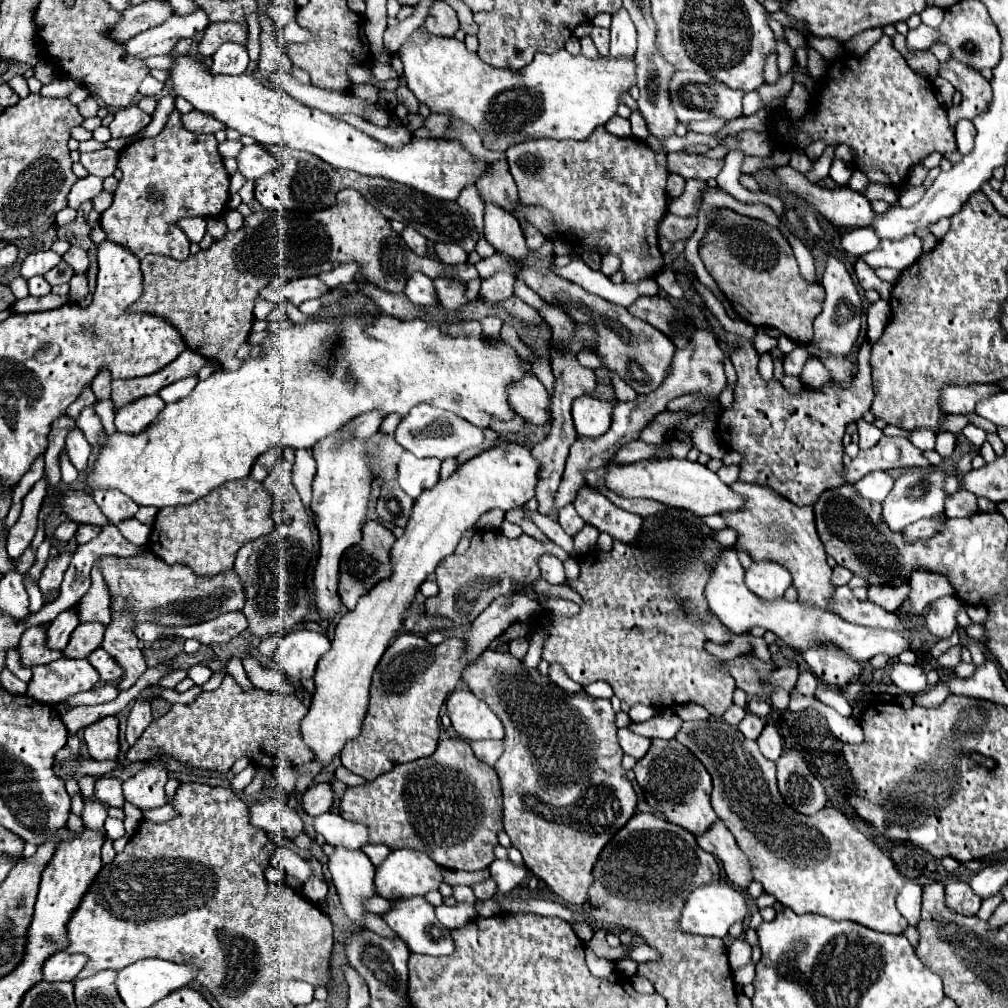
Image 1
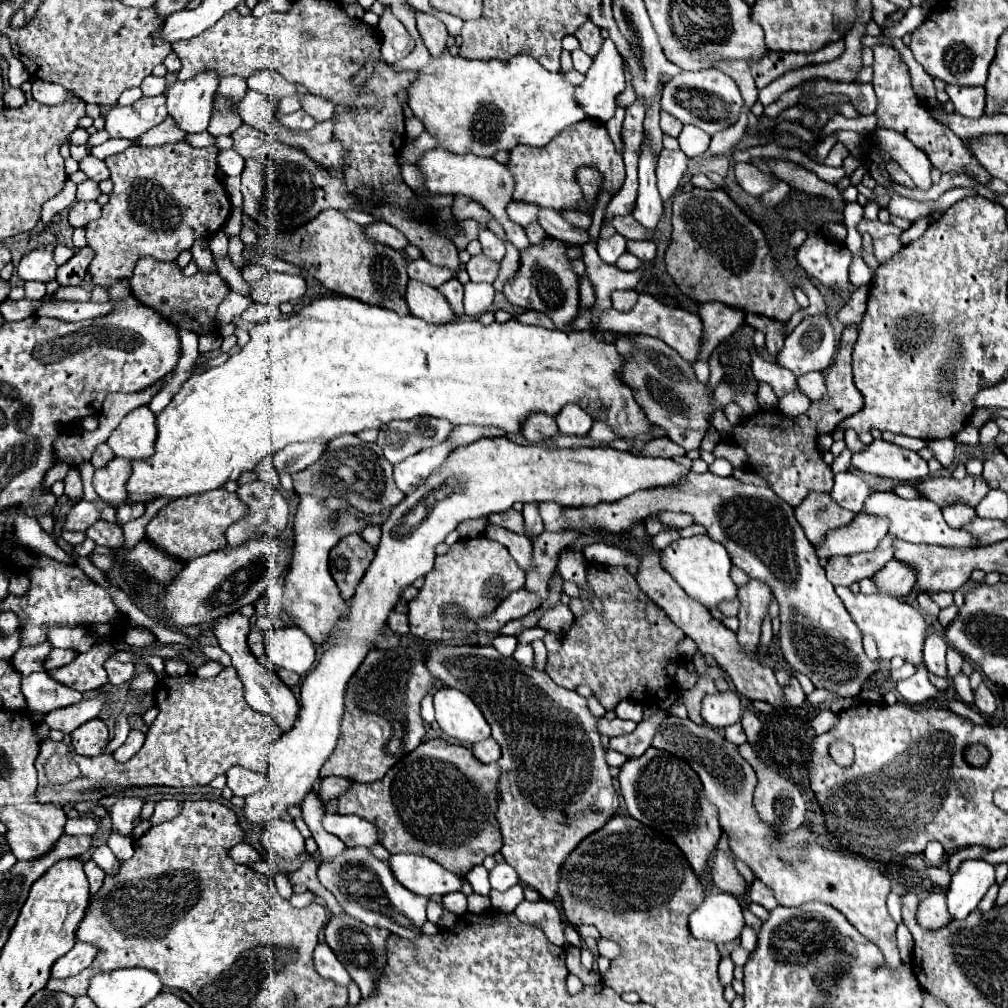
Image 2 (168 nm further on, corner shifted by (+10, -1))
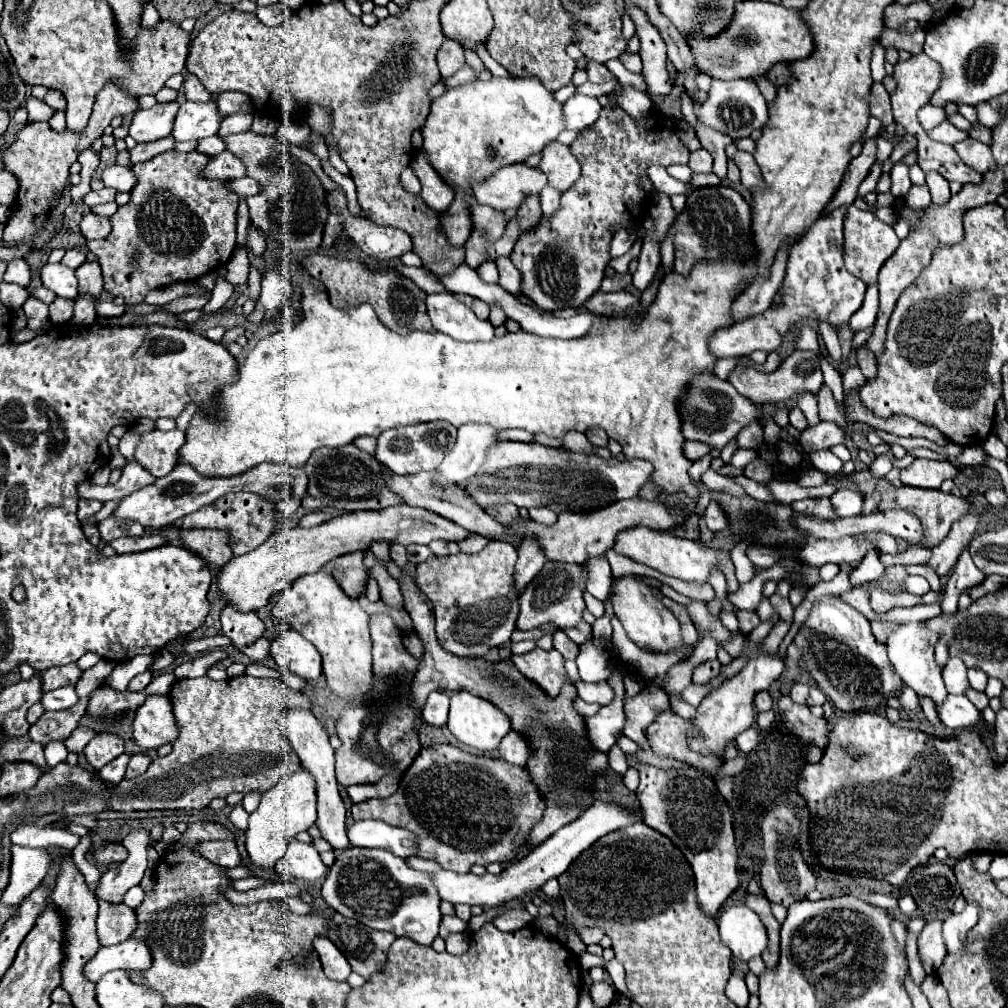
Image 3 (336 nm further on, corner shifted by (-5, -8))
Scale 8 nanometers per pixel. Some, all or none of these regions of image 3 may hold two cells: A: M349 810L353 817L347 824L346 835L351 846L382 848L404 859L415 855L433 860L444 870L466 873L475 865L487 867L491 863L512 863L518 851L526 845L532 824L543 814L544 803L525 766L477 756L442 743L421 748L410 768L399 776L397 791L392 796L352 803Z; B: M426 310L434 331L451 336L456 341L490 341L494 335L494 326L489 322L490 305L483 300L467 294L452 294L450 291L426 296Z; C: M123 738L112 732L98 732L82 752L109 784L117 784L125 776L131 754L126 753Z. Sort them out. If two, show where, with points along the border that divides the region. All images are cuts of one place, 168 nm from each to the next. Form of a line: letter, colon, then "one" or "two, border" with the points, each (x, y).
A: two, border (351, 820), (374, 818), (391, 825), (404, 827), (416, 841), (415, 854)
B: two, border (453, 295), (478, 317), (488, 319)
C: two, border (125, 753), (117, 755), (98, 771)

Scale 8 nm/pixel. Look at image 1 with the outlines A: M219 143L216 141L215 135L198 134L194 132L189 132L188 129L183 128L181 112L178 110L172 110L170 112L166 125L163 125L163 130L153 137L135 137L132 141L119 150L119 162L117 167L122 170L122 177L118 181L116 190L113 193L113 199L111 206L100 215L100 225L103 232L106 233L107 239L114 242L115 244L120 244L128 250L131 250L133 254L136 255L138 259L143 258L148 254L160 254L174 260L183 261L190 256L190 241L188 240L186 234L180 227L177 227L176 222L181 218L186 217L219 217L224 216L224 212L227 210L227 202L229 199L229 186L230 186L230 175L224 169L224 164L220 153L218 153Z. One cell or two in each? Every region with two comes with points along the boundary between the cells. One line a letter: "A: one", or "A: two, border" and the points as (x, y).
A: one

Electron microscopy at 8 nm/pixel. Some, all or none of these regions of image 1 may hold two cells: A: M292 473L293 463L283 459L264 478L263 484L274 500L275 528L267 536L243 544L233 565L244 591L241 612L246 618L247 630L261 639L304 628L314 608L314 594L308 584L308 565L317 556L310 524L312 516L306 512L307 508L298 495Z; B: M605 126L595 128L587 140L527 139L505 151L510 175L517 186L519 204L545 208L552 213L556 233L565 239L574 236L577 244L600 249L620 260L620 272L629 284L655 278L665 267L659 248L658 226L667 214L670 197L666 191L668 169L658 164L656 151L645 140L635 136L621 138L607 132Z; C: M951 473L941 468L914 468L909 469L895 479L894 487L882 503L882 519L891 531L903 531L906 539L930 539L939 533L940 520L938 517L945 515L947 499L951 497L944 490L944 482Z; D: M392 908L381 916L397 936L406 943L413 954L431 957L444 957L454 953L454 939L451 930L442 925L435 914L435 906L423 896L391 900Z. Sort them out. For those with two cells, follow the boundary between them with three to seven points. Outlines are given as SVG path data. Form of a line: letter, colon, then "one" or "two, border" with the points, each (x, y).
A: one
B: one
C: two, border (937, 518), (935, 516), (921, 517), (909, 523), (903, 530)
D: one

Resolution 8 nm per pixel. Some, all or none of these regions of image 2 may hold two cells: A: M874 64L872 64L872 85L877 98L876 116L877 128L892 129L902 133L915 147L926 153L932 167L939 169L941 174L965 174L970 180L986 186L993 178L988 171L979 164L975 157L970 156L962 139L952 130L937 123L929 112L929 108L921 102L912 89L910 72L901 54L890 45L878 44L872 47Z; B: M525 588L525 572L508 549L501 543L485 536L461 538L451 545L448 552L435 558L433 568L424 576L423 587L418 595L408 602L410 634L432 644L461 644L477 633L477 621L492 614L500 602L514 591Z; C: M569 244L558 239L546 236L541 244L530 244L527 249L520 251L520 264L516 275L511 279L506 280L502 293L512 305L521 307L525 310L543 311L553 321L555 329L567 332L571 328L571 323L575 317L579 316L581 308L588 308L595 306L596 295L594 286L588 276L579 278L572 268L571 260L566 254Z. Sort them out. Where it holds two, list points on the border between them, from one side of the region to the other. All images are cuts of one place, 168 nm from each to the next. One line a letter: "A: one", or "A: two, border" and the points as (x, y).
A: one
B: one
C: two, border (579, 278), (578, 303), (581, 307)

